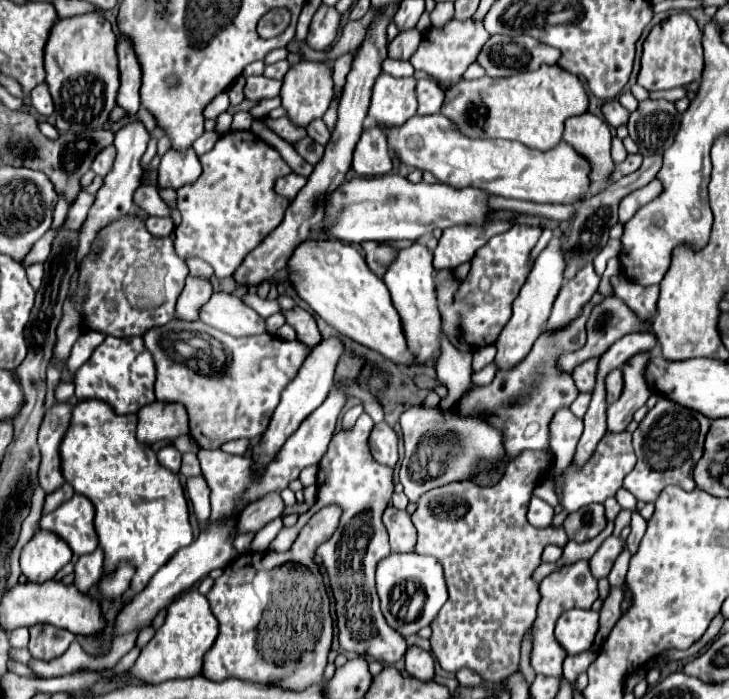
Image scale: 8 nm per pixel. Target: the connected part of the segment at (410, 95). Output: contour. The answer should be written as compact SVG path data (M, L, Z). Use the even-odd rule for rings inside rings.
M380 73L372 89L372 103L368 117L376 125L400 127L404 121L416 115L416 79L414 77L392 77Z

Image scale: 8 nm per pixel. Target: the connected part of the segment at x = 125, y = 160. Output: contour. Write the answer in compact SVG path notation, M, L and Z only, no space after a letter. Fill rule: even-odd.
M130 121L116 131L116 139L114 139L114 147L118 151L116 163L114 163L114 169L104 177L104 185L96 193L96 201L88 213L86 223L80 229L80 257L88 253L88 245L92 243L92 237L96 237L96 229L100 229L100 225L108 225L108 221L116 221L116 217L120 217L122 213L132 211L132 193L140 185L140 175L142 175L140 157L146 151L148 139L150 139L150 133L142 125L142 121Z

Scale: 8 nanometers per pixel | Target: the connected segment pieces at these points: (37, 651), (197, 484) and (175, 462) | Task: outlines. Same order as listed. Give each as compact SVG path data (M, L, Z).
M34 625L30 627L30 643L28 651L34 659L56 659L60 657L70 643L74 641L74 635L66 629L58 629L54 625Z
M202 477L188 479L188 495L194 505L194 513L198 521L208 521L210 519L210 493Z
M166 445L158 451L158 461L162 467L170 469L172 473L180 471L180 461L182 461L182 453L174 447L174 445Z

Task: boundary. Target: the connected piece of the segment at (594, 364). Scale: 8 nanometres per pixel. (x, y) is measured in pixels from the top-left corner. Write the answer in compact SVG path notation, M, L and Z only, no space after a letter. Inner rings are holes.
M588 359L582 365L578 365L572 371L572 379L574 379L576 389L580 393L592 393L594 391L594 383L596 383L596 373L598 373L598 359Z

